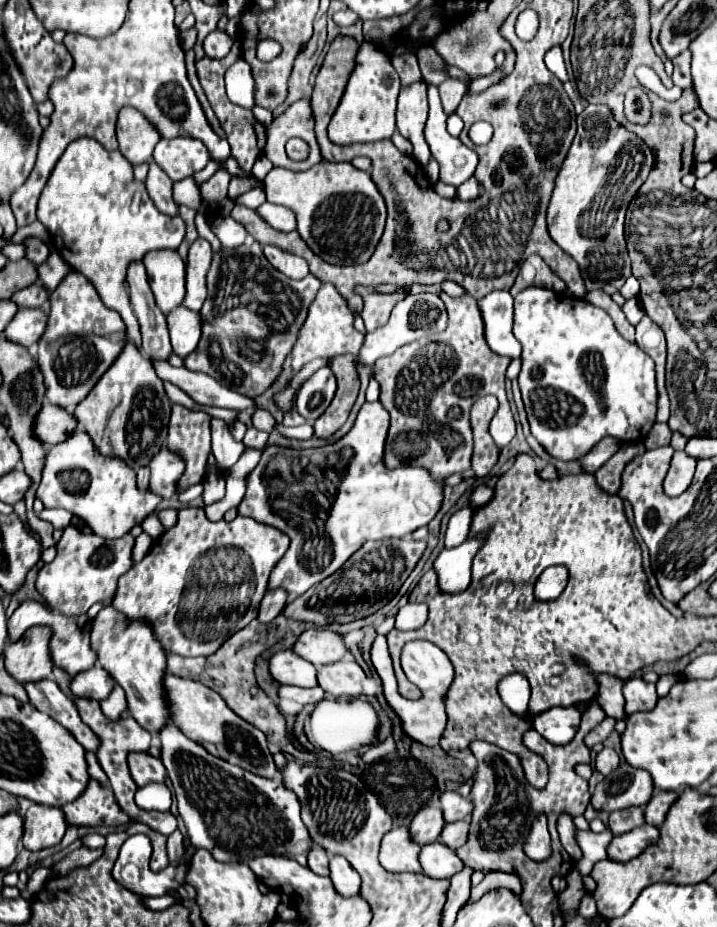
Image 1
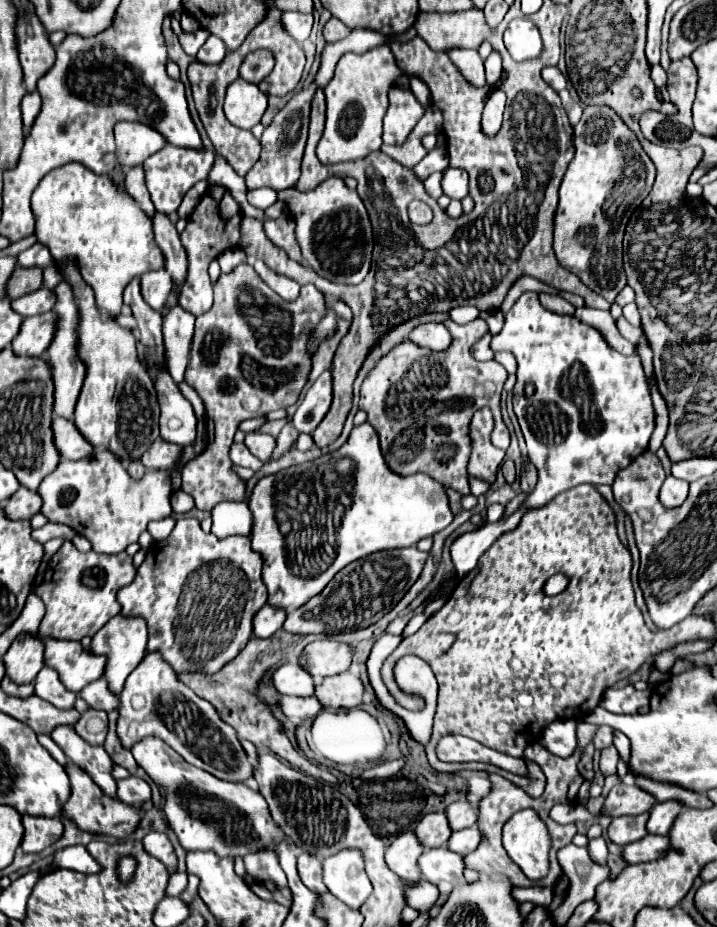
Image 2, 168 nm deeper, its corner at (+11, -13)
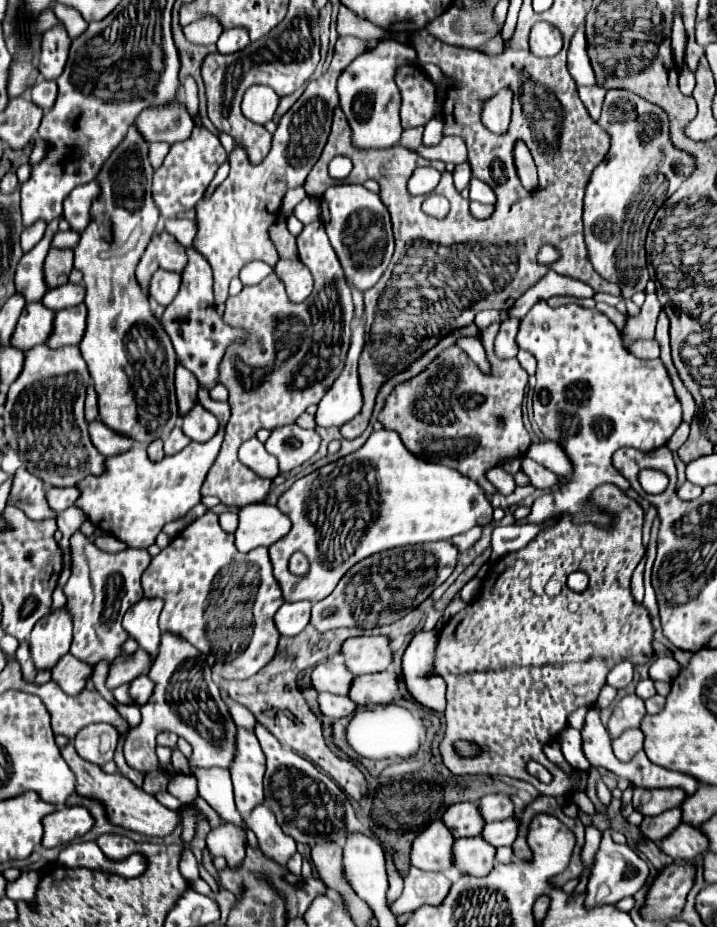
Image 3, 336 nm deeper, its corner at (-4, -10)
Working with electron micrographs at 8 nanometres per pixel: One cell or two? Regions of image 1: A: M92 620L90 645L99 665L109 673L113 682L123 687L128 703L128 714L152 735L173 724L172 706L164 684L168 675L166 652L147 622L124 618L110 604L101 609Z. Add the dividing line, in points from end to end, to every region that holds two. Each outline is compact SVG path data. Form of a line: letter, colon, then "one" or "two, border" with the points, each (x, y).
A: one

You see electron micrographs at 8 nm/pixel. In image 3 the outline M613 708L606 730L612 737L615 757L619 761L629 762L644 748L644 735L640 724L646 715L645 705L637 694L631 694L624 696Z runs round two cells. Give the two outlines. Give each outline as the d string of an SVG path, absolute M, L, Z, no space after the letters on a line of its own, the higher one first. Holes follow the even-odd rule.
M637 694L624 696L613 708L606 725L612 739L620 737L627 729L640 728L641 720L646 715L644 702Z
M640 728L627 729L620 737L612 739L612 749L619 761L631 761L642 748L644 748L644 735Z

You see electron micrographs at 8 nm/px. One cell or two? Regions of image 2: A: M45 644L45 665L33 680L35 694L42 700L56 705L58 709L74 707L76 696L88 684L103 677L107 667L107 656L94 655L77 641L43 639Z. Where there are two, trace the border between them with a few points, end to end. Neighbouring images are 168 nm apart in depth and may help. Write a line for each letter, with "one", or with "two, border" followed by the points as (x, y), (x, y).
A: two, border (45, 665), (53, 667), (58, 673), (61, 682), (76, 694)

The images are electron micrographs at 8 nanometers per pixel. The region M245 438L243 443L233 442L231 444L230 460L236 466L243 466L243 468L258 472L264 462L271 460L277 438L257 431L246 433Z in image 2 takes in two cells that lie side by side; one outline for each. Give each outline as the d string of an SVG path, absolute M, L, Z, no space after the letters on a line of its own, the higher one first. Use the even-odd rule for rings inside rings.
M252 431L246 433L246 439L243 440L244 445L248 451L252 453L257 460L268 462L272 458L274 448L276 448L277 438L270 436L270 434L263 434L262 432Z
M233 442L229 451L230 460L236 466L243 466L243 468L249 468L254 472L258 472L262 468L263 462L257 460L256 457L248 451L248 448L244 443Z

